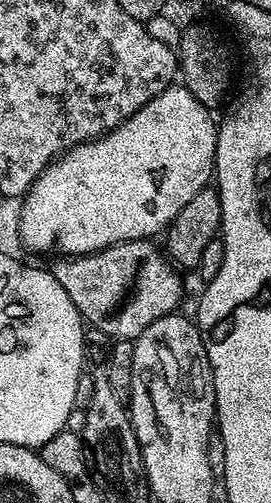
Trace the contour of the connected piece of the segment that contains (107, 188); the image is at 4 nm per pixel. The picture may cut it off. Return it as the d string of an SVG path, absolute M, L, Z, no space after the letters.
M172 85L166 87L153 101L149 101L137 113L133 113L120 127L115 127L107 132L106 135L92 139L89 143L83 143L79 147L72 147L69 151L64 151L55 162L49 164L37 177L37 181L22 196L23 216L19 219L19 235L23 238L23 243L31 251L47 251L52 247L59 257L74 257L77 255L91 255L95 251L103 251L106 247L112 247L114 243L128 243L131 239L151 239L155 234L166 232L171 222L201 193L203 188L212 182L215 173L215 150L217 149L217 130L216 120L211 120L212 112L203 107L182 85Z

